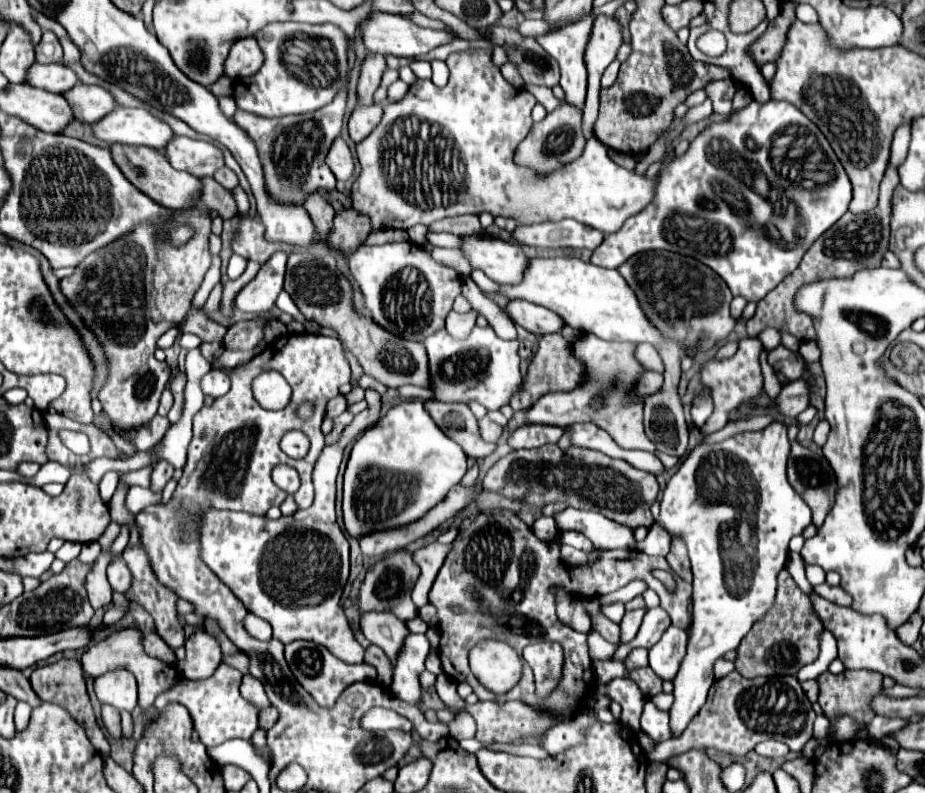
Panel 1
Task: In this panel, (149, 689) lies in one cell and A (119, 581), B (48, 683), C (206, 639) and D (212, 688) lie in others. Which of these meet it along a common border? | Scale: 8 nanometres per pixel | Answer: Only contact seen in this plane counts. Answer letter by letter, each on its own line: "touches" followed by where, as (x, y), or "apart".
A: apart
B: touches (82, 665)
C: touches (179, 671)
D: touches (166, 691)

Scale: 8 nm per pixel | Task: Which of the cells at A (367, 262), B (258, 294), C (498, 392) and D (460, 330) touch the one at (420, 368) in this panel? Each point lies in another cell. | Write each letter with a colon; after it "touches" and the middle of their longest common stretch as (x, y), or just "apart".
A: touches (391, 331)
B: touches (285, 271)
C: touches (427, 363)
D: apart

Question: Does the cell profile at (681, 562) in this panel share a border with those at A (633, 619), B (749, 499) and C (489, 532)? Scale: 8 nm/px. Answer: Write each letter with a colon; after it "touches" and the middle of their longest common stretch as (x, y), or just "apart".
A: apart
B: touches (687, 555)
C: touches (683, 578)

